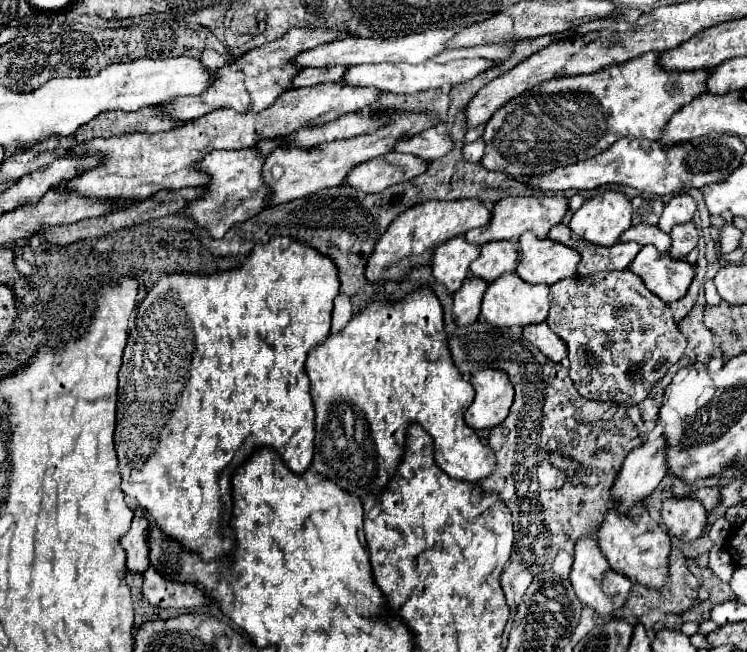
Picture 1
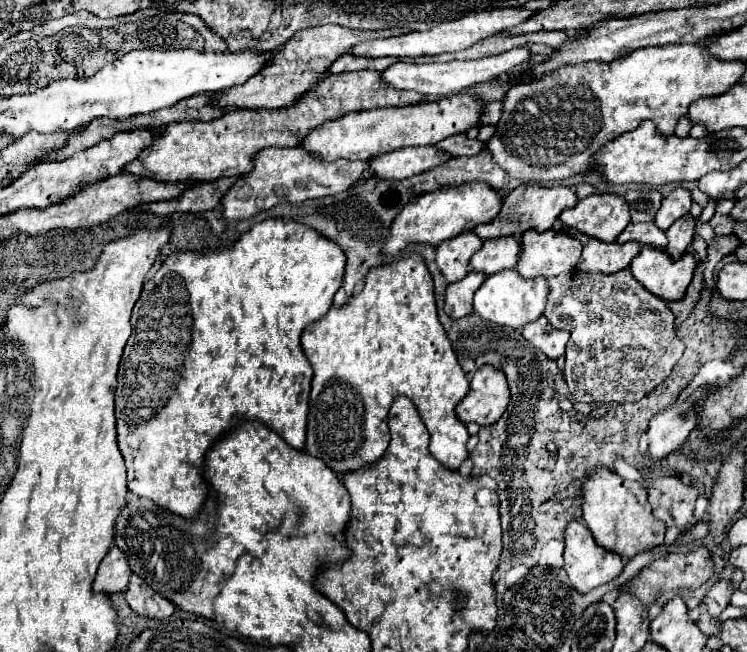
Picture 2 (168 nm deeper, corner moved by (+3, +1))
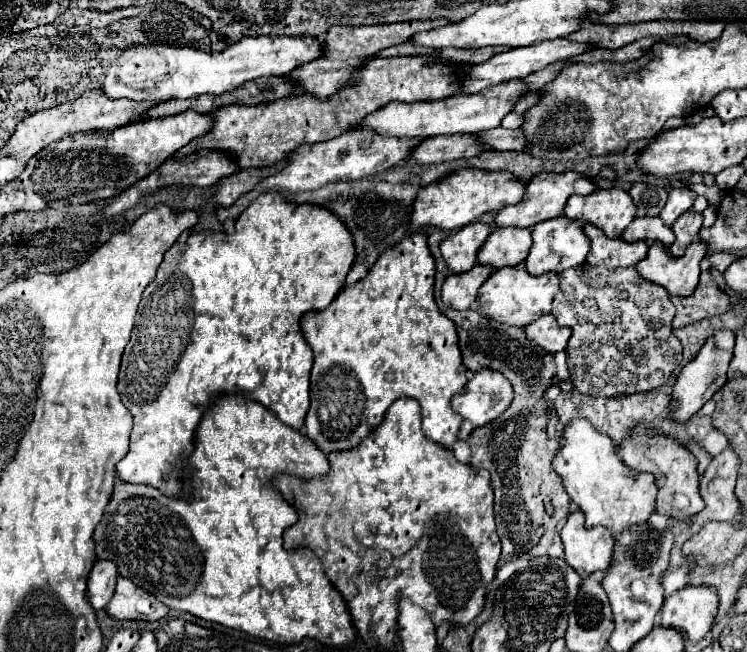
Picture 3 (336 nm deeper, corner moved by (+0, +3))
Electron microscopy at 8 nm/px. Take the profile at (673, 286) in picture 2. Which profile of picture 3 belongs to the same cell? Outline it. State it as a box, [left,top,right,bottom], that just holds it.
[636,242,704,296]

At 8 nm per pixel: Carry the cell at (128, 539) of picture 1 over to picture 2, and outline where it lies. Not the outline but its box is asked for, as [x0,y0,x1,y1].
[93,546,131,594]

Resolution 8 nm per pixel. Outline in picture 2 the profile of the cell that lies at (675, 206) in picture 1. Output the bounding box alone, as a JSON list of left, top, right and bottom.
[655,188,691,230]

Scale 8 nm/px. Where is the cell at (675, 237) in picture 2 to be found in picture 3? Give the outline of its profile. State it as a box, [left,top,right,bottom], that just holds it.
[670,210,702,256]

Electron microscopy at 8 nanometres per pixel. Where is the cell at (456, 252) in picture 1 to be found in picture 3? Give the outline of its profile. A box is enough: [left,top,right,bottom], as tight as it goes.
[440,222,490,274]

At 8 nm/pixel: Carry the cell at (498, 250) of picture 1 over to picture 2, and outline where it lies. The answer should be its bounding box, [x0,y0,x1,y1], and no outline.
[471,236,521,276]

